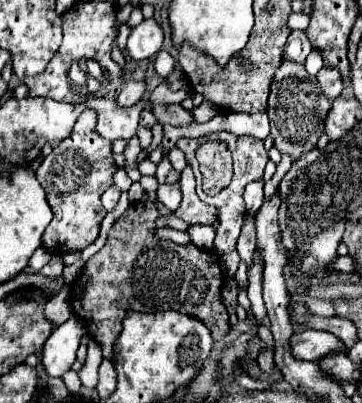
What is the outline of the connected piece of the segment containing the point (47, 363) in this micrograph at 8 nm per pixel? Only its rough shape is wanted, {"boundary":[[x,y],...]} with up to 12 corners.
{"boundary":[[77,317],[55,327],[41,351],[51,377],[75,363],[87,333]]}

